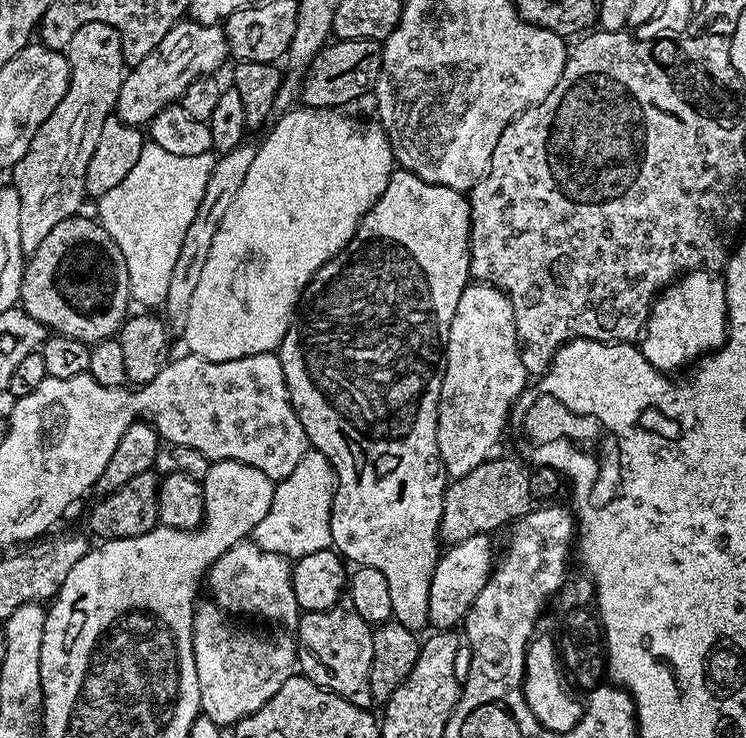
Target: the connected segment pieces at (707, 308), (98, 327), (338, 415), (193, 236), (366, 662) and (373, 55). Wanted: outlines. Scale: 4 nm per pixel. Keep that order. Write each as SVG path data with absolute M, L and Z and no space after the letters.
M697 270L695 272L684 272L679 278L672 281L670 284L664 285L660 289L657 297L652 302L651 308L648 310L648 320L644 324L644 331L638 340L640 353L646 358L646 362L650 362L652 368L665 374L675 373L675 368L680 368L683 364L691 365L697 358L717 349L724 343L728 335L728 307L726 306L726 290L724 289L724 281L715 271L712 270Z
M77 214L58 222L58 226L54 226L54 230L50 230L50 234L46 234L46 238L42 238L42 242L27 257L18 304L45 329L91 346L100 340L111 340L119 333L130 315L130 297L126 258L122 258L122 250L118 250L114 238L106 234L100 223L84 215Z
M403 170L393 171L386 190L382 190L378 202L374 202L374 206L360 220L360 225L352 235L350 251L347 253L348 264L340 264L339 259L329 260L312 275L311 282L304 290L302 303L278 349L282 362L282 374L286 378L290 402L298 414L298 422L302 422L302 430L306 430L309 445L315 451L321 452L332 463L332 468L336 472L337 486L335 492L332 493L332 517L330 518L332 548L345 561L353 560L353 565L373 568L382 573L382 578L386 578L386 586L390 588L392 619L413 630L420 630L420 627L425 627L427 623L430 578L436 569L436 561L442 555L439 532L446 473L444 461L440 459L438 450L436 411L444 377L444 346L448 339L450 322L454 318L454 310L458 310L458 298L462 298L462 290L470 282L469 242L470 206L465 193L446 186L427 184L425 180L417 180Z
M245 142L234 150L221 152L216 156L214 170L210 170L210 179L206 181L206 191L202 194L202 202L198 202L198 214L194 214L194 222L186 229L182 238L182 246L178 249L178 259L174 261L174 271L170 274L170 287L166 290L166 298L162 305L162 316L168 325L169 333L183 333L186 326L186 314L190 314L190 302L194 298L194 290L202 278L202 270L206 267L206 258L210 256L210 246L223 215L234 202L234 194L242 187L242 178L250 170L250 162L254 162L257 145Z
M340 602L321 612L304 612L294 625L294 651L299 671L319 688L354 702L354 706L368 708L373 703L370 690L370 666L374 656L372 630L373 625Z
M333 39L310 62L300 83L298 100L306 108L343 109L343 104L360 100L371 93L382 66L382 44L379 40Z

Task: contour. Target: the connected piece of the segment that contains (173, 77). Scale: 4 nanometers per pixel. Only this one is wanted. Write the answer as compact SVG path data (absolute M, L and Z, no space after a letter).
M191 18L181 19L168 31L166 38L162 38L162 42L125 75L122 90L118 90L115 116L127 124L147 126L158 110L179 101L190 82L199 76L213 75L217 71L215 68L229 56L220 24L197 24Z

